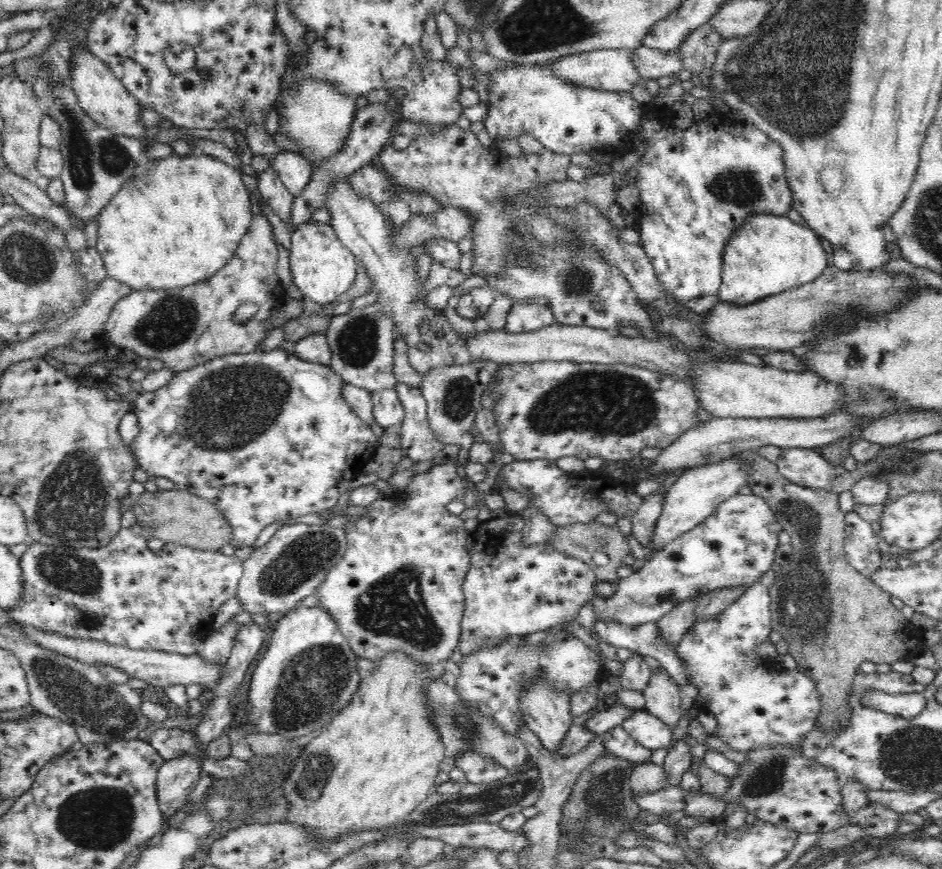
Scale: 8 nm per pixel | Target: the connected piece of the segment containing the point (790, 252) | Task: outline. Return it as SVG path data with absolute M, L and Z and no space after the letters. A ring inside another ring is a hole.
M752 214L746 218L740 230L734 230L724 246L721 287L718 290L720 300L736 306L746 306L768 296L780 294L790 288L816 280L827 267L826 252L819 236L808 226L794 223L787 216L773 214Z

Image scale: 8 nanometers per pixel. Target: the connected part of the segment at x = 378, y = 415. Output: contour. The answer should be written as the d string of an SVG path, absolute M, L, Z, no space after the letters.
M380 389L371 392L375 422L381 427L400 427L404 418L404 407L396 389Z

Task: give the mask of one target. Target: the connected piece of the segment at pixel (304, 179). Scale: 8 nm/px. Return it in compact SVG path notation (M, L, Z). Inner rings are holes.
M280 150L274 159L270 159L269 166L276 170L284 187L295 197L300 196L307 188L314 174L312 164L308 163L308 159L290 150Z

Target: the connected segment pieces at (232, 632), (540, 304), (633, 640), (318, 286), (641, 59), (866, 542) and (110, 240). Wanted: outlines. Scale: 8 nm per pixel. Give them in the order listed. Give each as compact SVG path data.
M229 620L222 630L219 630L214 636L204 639L204 644L197 656L211 664L221 664L221 666L226 664L234 648L234 638L236 638L236 632L240 630L240 626L239 623Z
M538 297L521 303L514 303L507 317L506 331L516 334L534 332L536 329L552 326L556 320L548 299Z
M598 619L593 628L602 642L656 659L678 685L686 686L686 665L676 656L677 646L671 646L659 638L655 622L630 627L618 621Z
M308 221L291 232L289 264L294 284L298 286L304 299L306 298L312 307L330 307L330 303L334 302L340 294L350 290L350 286L352 286L354 278L356 278L356 257L350 249L342 244L331 224L324 224L318 221Z
M641 45L632 54L632 65L638 71L639 84L643 84L666 76L678 76L684 63L680 57L680 48L666 55L662 51Z
M854 510L845 514L845 524L845 558L849 566L871 578L884 566L885 560L878 547L878 538L873 534L873 524L863 520Z
M201 152L188 155L173 153L166 158L144 160L137 165L134 175L122 186L118 193L112 196L112 200L106 204L96 218L98 221L98 233L97 245L95 247L102 255L107 276L120 281L122 284L126 284L131 290L184 288L214 276L234 256L240 240L248 232L255 209L255 201L247 187L244 186L241 173L236 168L220 161L216 157Z

